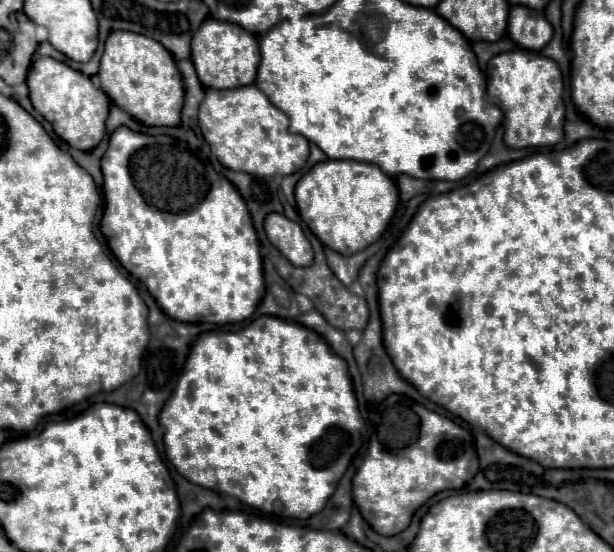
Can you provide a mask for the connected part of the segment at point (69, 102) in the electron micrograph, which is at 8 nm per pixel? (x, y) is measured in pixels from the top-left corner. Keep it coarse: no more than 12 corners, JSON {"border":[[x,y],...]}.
{"border":[[34,58],[34,110],[64,142],[92,150],[110,100],[88,76]]}

